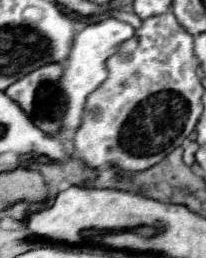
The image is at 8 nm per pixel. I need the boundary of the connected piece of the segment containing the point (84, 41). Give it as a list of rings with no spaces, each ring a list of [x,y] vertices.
[[[107,18],[107,20],[101,20],[97,24],[91,24],[87,26],[85,30],[81,30],[75,40],[73,40],[73,48],[71,48],[71,56],[67,58],[65,62],[65,72],[59,80],[61,84],[61,90],[65,94],[65,114],[61,118],[63,122],[63,132],[75,132],[79,128],[79,122],[81,122],[81,114],[83,114],[83,106],[85,106],[85,98],[87,94],[91,94],[97,86],[101,86],[107,78],[107,68],[105,68],[105,62],[111,54],[115,54],[115,50],[135,34],[133,26],[127,24],[127,22],[121,22],[117,18]]]

